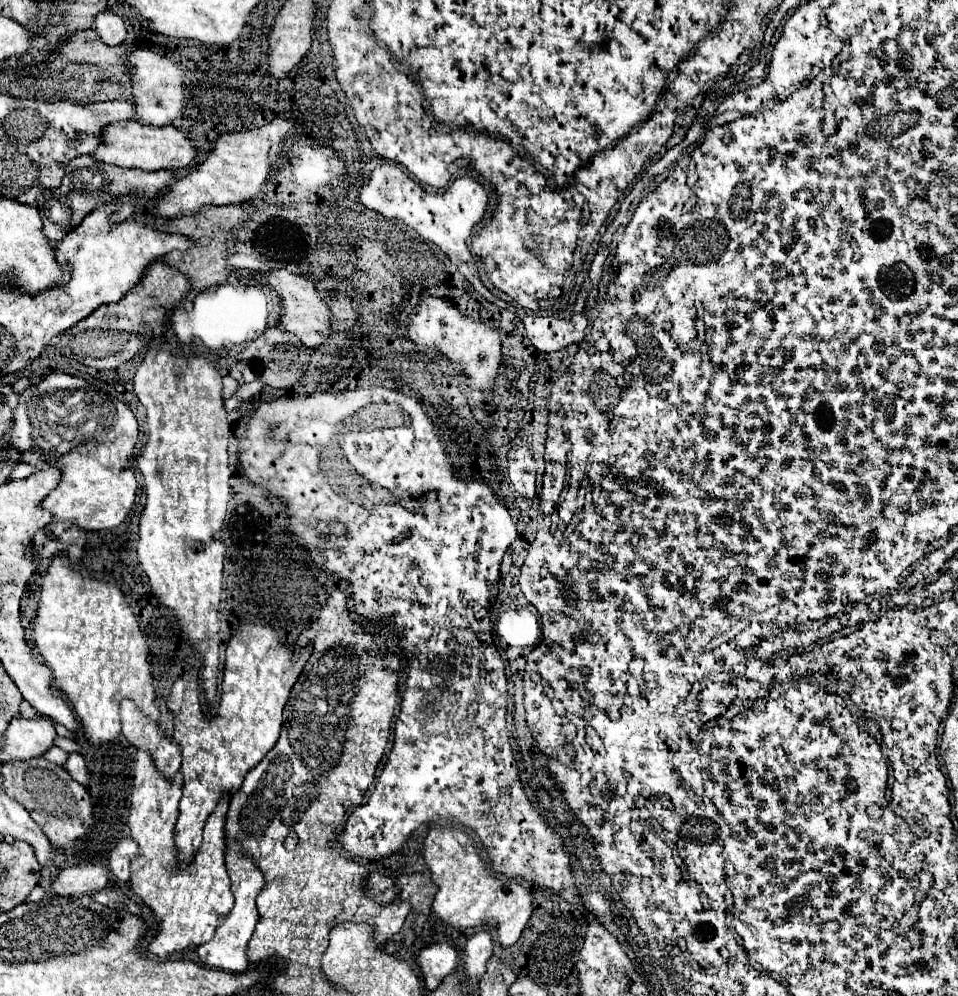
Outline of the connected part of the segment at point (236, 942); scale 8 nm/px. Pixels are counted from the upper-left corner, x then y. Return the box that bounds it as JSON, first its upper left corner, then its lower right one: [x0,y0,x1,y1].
[196,844,264,974]

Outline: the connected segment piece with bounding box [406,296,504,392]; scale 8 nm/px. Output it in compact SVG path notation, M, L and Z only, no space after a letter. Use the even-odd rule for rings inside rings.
M430 296L424 298L414 308L412 314L408 314L406 336L418 346L432 348L442 356L446 356L448 362L452 362L452 366L458 366L458 372L466 376L466 382L472 390L480 390L480 392L494 390L494 380L504 362L502 338L498 330L486 326L482 320L462 314L454 304L446 302L444 298Z

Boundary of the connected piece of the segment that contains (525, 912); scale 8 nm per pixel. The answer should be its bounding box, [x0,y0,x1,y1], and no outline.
[424,828,532,948]

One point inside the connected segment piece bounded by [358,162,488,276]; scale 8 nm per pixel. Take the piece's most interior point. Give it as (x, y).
(448, 220)

